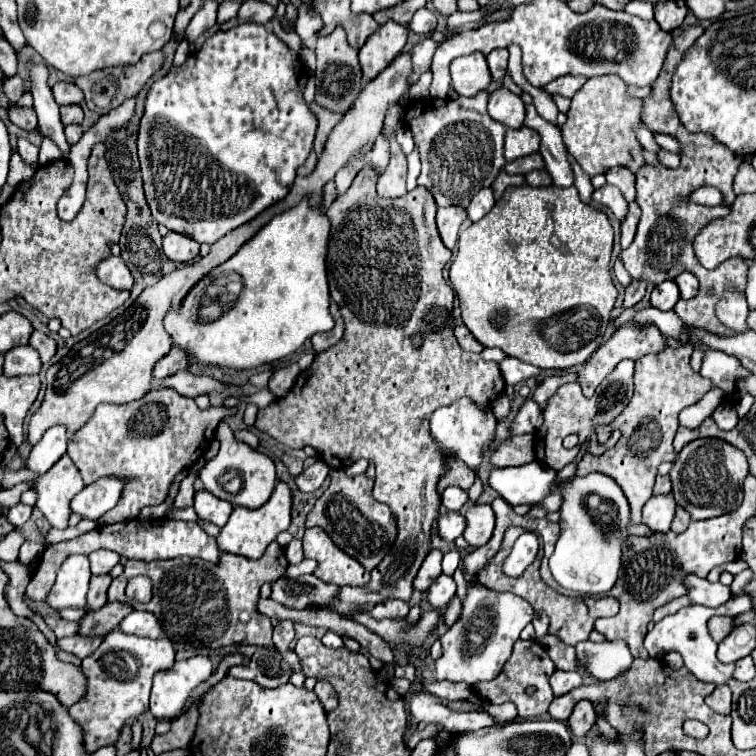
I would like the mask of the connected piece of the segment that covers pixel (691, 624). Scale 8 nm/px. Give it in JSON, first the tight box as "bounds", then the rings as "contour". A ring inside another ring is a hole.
{"bounds":[646,594,752,686],"contour":[[[740,594],[740,596],[734,596],[730,598],[724,606],[720,608],[704,608],[704,606],[688,606],[688,608],[682,608],[680,612],[672,614],[672,616],[666,616],[662,618],[658,624],[654,624],[654,628],[646,634],[646,650],[650,654],[650,658],[660,658],[668,652],[678,652],[682,658],[684,658],[684,666],[698,678],[698,680],[704,680],[704,682],[714,682],[716,686],[720,684],[726,684],[726,680],[732,678],[732,672],[734,672],[734,664],[722,664],[718,658],[716,658],[716,642],[712,640],[712,636],[708,634],[708,628],[706,628],[706,622],[712,618],[712,616],[718,616],[718,614],[742,614],[742,612],[748,612],[752,608],[752,602],[748,596]]]}

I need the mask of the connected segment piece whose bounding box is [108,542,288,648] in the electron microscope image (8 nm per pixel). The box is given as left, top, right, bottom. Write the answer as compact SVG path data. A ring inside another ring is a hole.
M272 542L260 560L246 560L234 554L222 554L218 566L194 560L194 558L176 558L176 560L158 560L158 562L140 562L128 560L124 572L112 580L108 588L108 602L126 602L136 610L148 610L160 620L164 634L172 642L184 642L192 646L220 648L220 646L272 646L272 624L270 618L256 612L260 586L268 580L282 578L288 566L284 548L278 542ZM138 574L144 574L154 584L154 596L148 604L130 602L124 588L126 582Z

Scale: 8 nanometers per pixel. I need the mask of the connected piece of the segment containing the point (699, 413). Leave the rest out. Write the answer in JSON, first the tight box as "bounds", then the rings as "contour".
{"bounds":[680,388,724,428],"contour":[[[712,388],[696,406],[690,406],[680,412],[680,426],[686,428],[696,428],[700,426],[712,412],[724,402],[724,392],[718,388]]]}

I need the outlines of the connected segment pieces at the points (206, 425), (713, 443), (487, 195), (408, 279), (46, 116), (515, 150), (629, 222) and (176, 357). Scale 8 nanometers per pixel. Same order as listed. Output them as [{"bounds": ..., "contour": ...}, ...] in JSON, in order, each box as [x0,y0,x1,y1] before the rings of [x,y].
[{"bounds":[66,388,238,524],"contour":[[[170,388],[150,390],[144,398],[130,404],[98,404],[86,426],[70,436],[66,452],[80,470],[84,484],[92,484],[102,476],[126,476],[122,498],[98,524],[134,520],[144,506],[162,504],[168,496],[172,478],[204,456],[208,444],[214,440],[216,426],[226,416],[234,416],[236,410],[238,408],[224,406],[200,410],[192,398]]]},{"bounds":[670,438,748,520],"contour":[[[718,438],[694,440],[682,448],[670,470],[672,496],[692,520],[706,520],[736,510],[742,504],[742,480],[748,476],[746,456]]]},{"bounds":[466,188,494,222],"contour":[[[482,188],[468,204],[466,208],[466,214],[472,222],[478,222],[482,216],[486,216],[494,206],[494,196],[492,196],[492,190],[490,188]]]},{"bounds":[256,166,504,618],"contour":[[[368,166],[354,178],[352,186],[340,196],[336,198],[336,202],[328,208],[328,218],[330,218],[330,224],[332,224],[332,230],[330,230],[330,244],[328,244],[328,286],[330,286],[330,296],[332,300],[338,304],[340,312],[342,312],[342,318],[344,318],[344,324],[346,324],[346,330],[344,330],[344,336],[342,340],[324,350],[322,354],[316,354],[312,366],[304,372],[300,372],[300,376],[296,378],[296,384],[290,388],[290,392],[284,396],[284,398],[278,398],[274,400],[272,404],[268,404],[266,408],[258,410],[258,418],[256,418],[256,428],[260,432],[266,432],[270,434],[274,440],[278,440],[280,444],[286,444],[290,448],[304,448],[304,446],[312,446],[320,456],[322,460],[330,466],[330,468],[348,468],[350,462],[358,460],[358,458],[366,458],[374,464],[376,468],[376,476],[374,476],[374,498],[382,504],[388,504],[398,520],[398,538],[390,550],[390,554],[370,572],[370,580],[368,584],[364,584],[362,588],[352,588],[352,586],[340,586],[338,588],[338,604],[334,608],[326,608],[326,610],[332,610],[336,614],[340,614],[342,618],[350,618],[354,612],[370,612],[376,604],[382,604],[386,600],[404,600],[408,602],[412,598],[412,580],[420,568],[420,564],[424,562],[426,554],[430,552],[430,532],[432,532],[432,524],[436,522],[438,518],[438,506],[440,506],[440,496],[436,492],[436,484],[440,480],[440,476],[444,474],[444,454],[440,452],[440,448],[436,446],[436,442],[430,438],[430,434],[418,434],[418,428],[424,420],[428,420],[432,416],[432,412],[440,406],[450,406],[454,404],[458,398],[462,396],[468,396],[472,398],[476,404],[480,406],[486,406],[490,404],[502,390],[504,390],[504,378],[498,370],[498,364],[496,362],[486,362],[480,354],[474,354],[474,352],[466,352],[458,346],[458,342],[454,340],[454,334],[452,334],[452,308],[454,308],[454,290],[446,284],[444,276],[442,276],[442,268],[446,266],[446,262],[452,258],[452,252],[442,244],[440,236],[438,236],[438,230],[436,230],[436,202],[432,198],[432,194],[418,186],[414,188],[412,192],[404,194],[402,198],[382,198],[376,194],[376,176],[374,176],[374,170],[370,170]]]},{"bounds":[28,66,70,156],"contour":[[[28,66],[30,70],[30,88],[28,92],[34,98],[34,110],[38,114],[38,128],[44,136],[52,138],[56,146],[62,150],[64,156],[68,156],[70,144],[66,144],[64,138],[64,124],[60,120],[60,106],[56,104],[52,90],[48,86],[48,68],[46,66]]]},{"bounds":[504,126,540,160],"contour":[[[522,126],[518,130],[506,130],[506,140],[504,140],[504,154],[506,160],[518,160],[518,156],[528,156],[530,152],[538,152],[540,146],[540,136]]]},{"bounds":[620,202,640,248],"contour":[[[630,202],[626,220],[622,220],[622,226],[620,226],[620,232],[622,232],[622,240],[620,240],[620,244],[622,244],[622,248],[628,248],[630,242],[634,240],[638,220],[640,220],[640,208],[638,208],[636,202]]]},{"bounds":[154,346,190,378],"contour":[[[174,346],[156,366],[154,366],[154,378],[166,378],[178,370],[188,370],[188,364],[190,364],[190,354],[182,352],[178,346]]]}]

